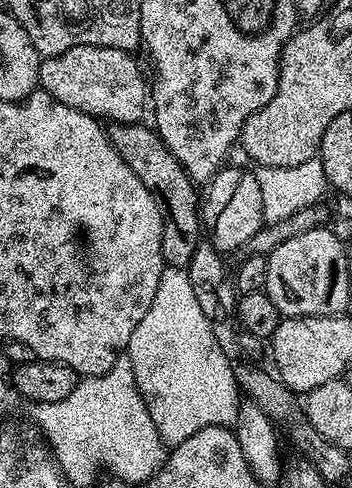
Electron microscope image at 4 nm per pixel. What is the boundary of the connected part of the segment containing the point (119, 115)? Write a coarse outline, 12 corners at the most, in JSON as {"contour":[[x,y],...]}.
{"contour":[[69,48],[39,86],[90,118],[142,123],[149,78],[134,53]]}

